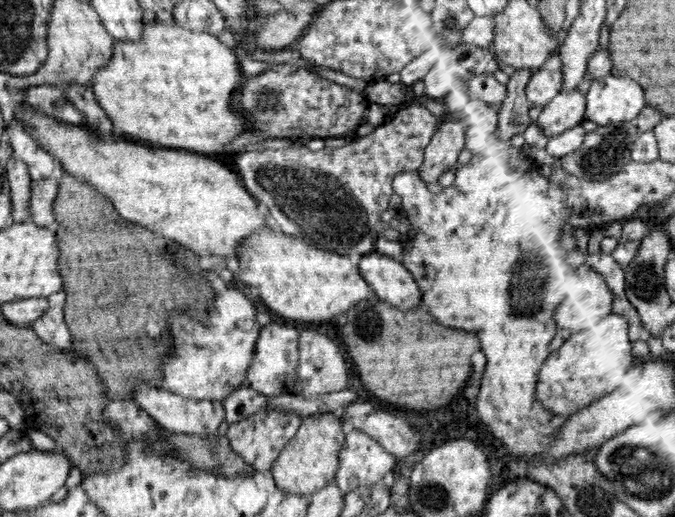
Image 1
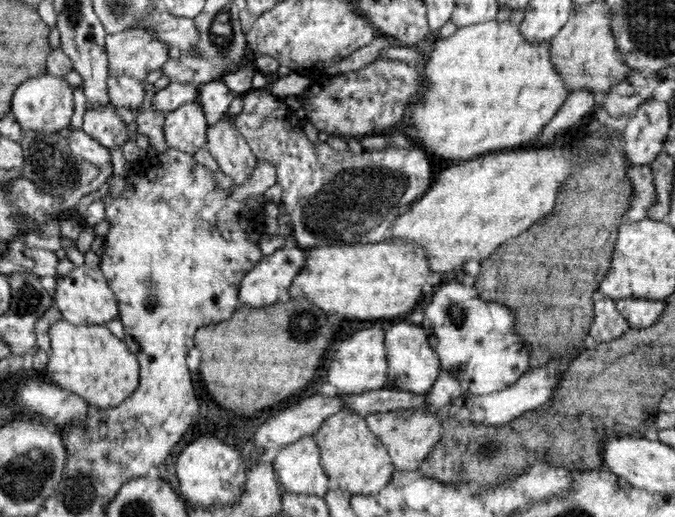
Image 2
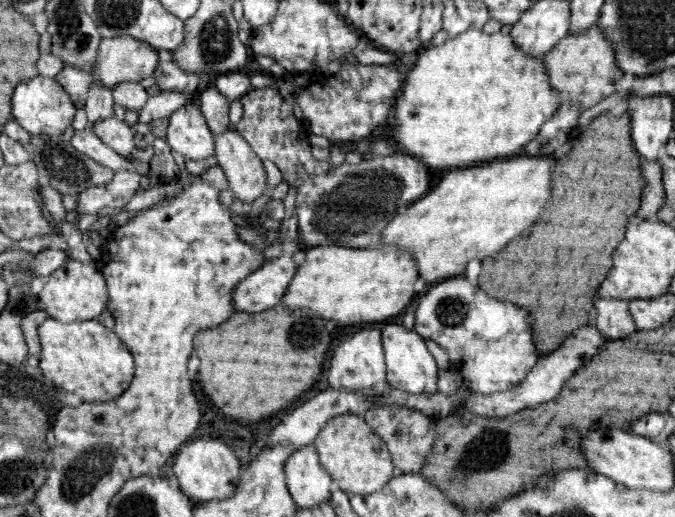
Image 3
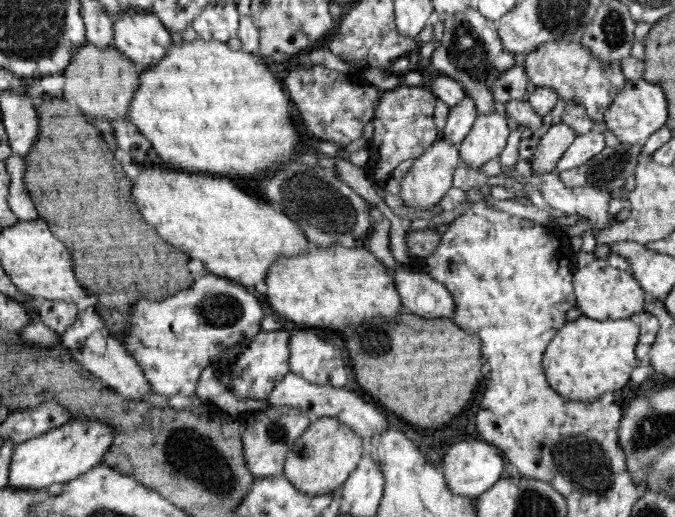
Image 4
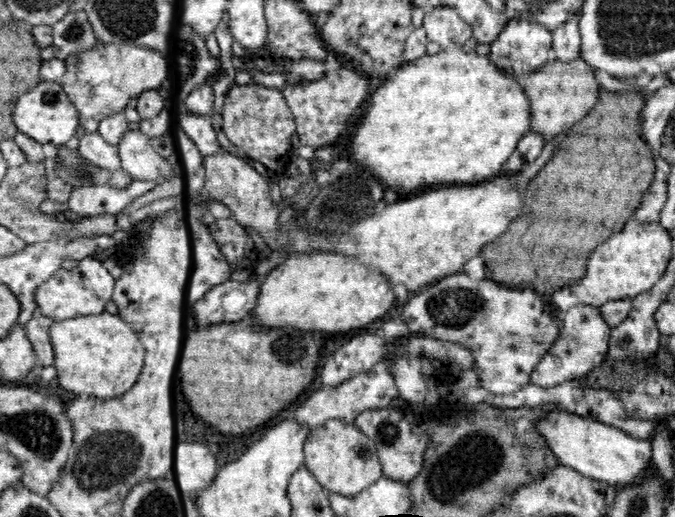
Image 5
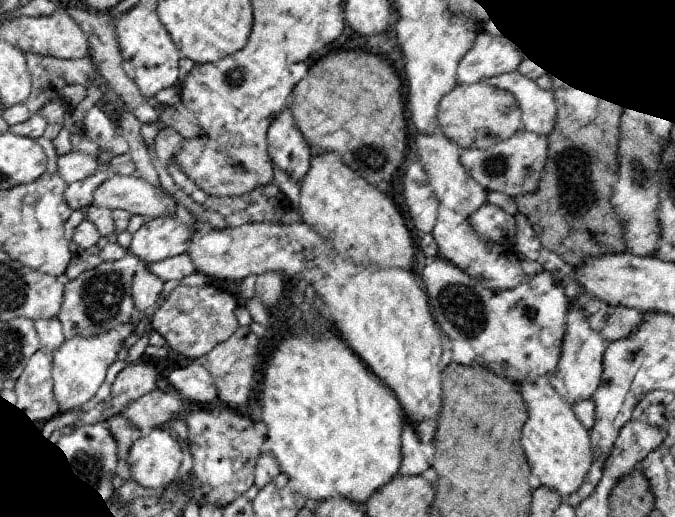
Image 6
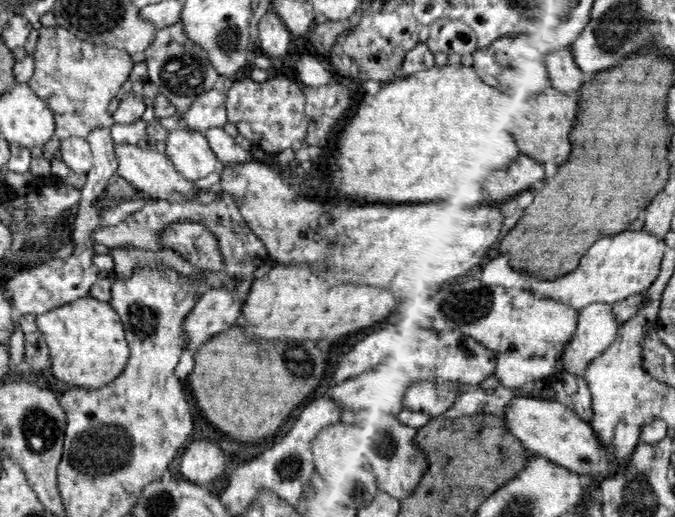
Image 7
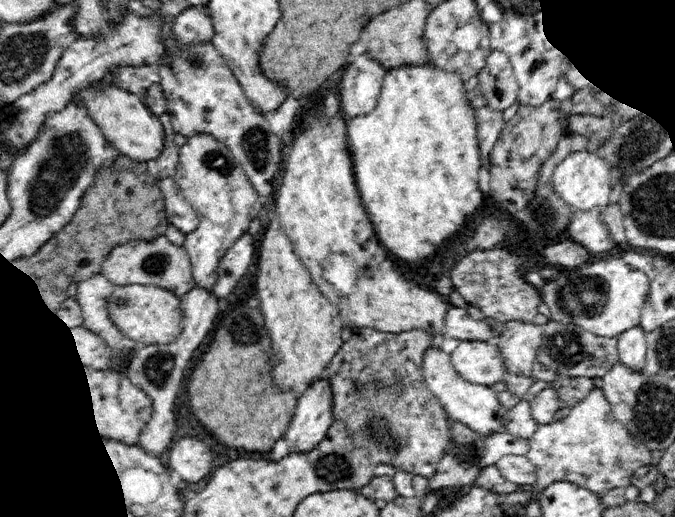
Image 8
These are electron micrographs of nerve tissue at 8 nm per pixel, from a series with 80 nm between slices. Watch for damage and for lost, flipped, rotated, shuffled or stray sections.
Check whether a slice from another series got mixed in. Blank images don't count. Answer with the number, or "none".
none

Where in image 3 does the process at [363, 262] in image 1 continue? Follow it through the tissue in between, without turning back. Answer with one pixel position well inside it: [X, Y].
[263, 289]

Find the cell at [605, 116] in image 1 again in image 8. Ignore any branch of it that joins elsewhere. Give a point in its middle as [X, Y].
[573, 512]

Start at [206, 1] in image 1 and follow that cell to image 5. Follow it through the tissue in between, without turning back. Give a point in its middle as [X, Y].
[441, 25]

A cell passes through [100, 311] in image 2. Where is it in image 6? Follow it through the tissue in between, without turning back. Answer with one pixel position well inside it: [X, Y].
[143, 41]

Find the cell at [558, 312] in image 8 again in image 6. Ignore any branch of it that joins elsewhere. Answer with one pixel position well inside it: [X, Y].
[79, 367]

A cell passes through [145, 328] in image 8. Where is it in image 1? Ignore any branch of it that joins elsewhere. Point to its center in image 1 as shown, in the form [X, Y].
[309, 461]

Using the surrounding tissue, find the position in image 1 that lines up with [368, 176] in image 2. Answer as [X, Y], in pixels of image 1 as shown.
[303, 177]

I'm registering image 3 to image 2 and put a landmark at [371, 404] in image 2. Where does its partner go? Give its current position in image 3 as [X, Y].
[371, 403]

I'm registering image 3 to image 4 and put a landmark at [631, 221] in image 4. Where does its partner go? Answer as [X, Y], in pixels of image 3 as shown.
[43, 221]

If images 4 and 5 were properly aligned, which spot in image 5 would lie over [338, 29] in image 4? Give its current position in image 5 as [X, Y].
[324, 29]

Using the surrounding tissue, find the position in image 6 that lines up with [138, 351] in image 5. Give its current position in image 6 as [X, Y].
[237, 47]

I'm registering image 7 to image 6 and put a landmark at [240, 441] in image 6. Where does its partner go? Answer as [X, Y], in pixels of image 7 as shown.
[385, 55]

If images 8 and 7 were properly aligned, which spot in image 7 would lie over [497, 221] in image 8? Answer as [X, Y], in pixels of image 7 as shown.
[328, 90]

